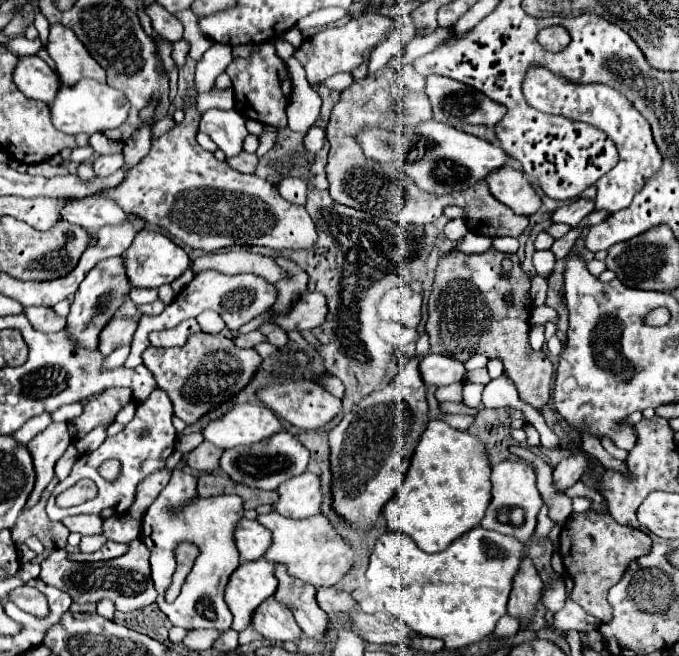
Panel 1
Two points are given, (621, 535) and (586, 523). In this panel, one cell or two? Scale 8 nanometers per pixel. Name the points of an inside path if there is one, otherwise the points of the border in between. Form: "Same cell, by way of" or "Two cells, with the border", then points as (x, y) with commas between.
Same cell, by way of (617, 540)

